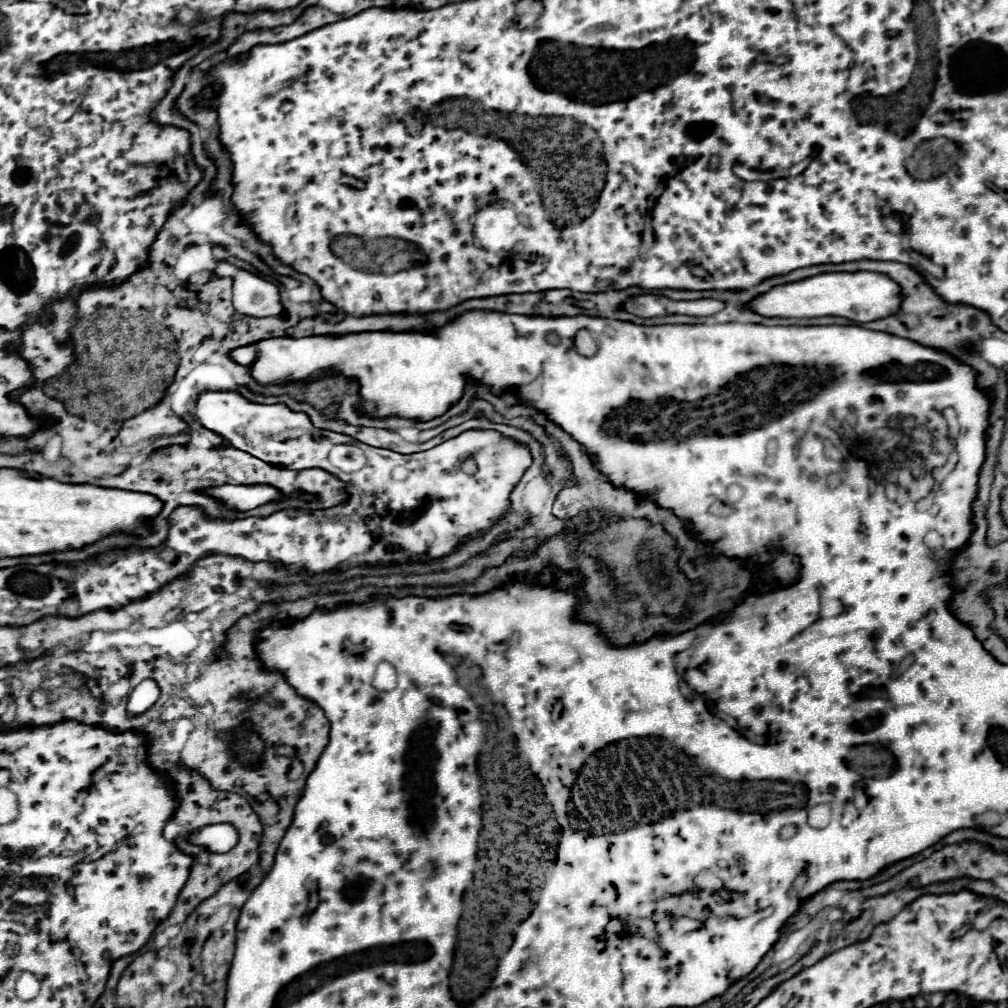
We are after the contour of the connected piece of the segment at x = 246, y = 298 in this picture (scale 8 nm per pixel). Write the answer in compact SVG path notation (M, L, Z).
M223 261L213 267L213 275L217 279L233 277L236 291L234 308L238 313L257 318L281 313L283 307L279 301L279 289L273 283L249 271L239 271L233 265L225 265Z

